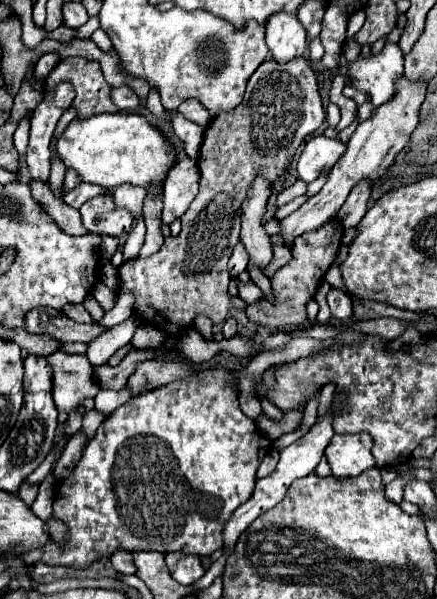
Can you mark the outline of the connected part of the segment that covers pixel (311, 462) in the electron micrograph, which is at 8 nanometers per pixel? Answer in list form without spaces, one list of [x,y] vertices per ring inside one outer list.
[[[332,405],[330,411],[328,411],[328,415],[326,415],[322,421],[316,421],[314,427],[312,427],[300,441],[296,441],[294,445],[290,445],[290,447],[286,447],[286,449],[280,451],[280,461],[278,461],[276,469],[274,469],[268,477],[258,479],[256,489],[254,489],[254,495],[250,497],[250,501],[246,501],[246,505],[240,505],[238,513],[234,513],[234,517],[230,519],[230,525],[226,525],[224,545],[234,547],[236,541],[238,541],[238,537],[240,537],[240,533],[242,533],[260,513],[272,509],[276,503],[282,501],[282,497],[286,495],[286,491],[288,491],[288,487],[290,487],[290,483],[292,483],[294,479],[300,479],[300,477],[306,477],[306,475],[314,473],[314,469],[318,467],[318,463],[320,463],[320,459],[322,459],[322,455],[324,455],[324,447],[326,447],[326,445],[330,443],[330,439],[334,437],[334,431],[332,431],[332,427],[330,427],[330,417],[334,417],[334,409],[338,409],[338,405]]]

